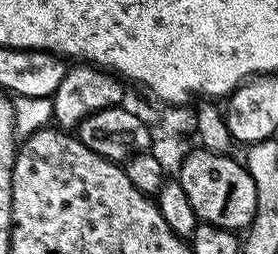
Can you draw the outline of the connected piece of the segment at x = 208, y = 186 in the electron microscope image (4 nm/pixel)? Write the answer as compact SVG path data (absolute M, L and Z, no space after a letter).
M205 149L191 150L177 173L176 182L184 189L188 205L196 213L199 221L242 233L249 228L260 202L260 187L250 176L250 171L242 163L237 163L234 155L221 155Z

